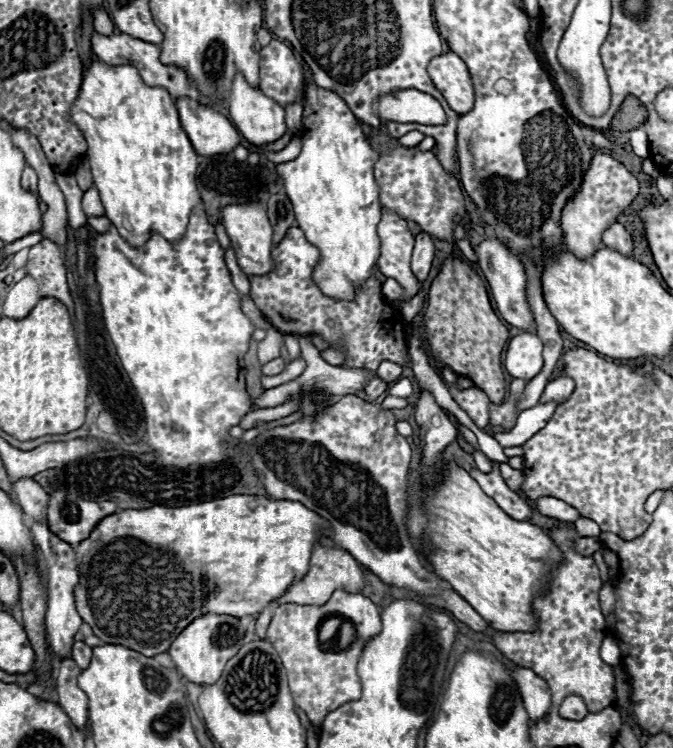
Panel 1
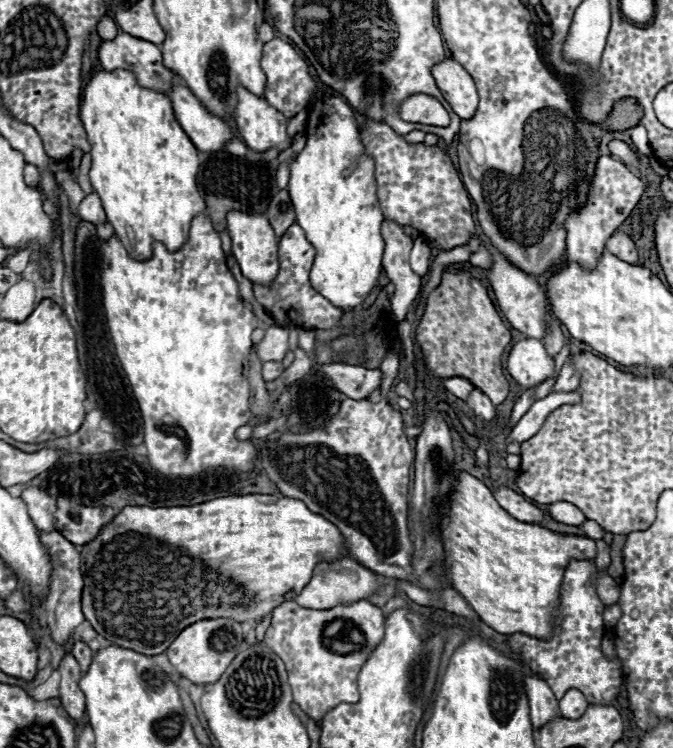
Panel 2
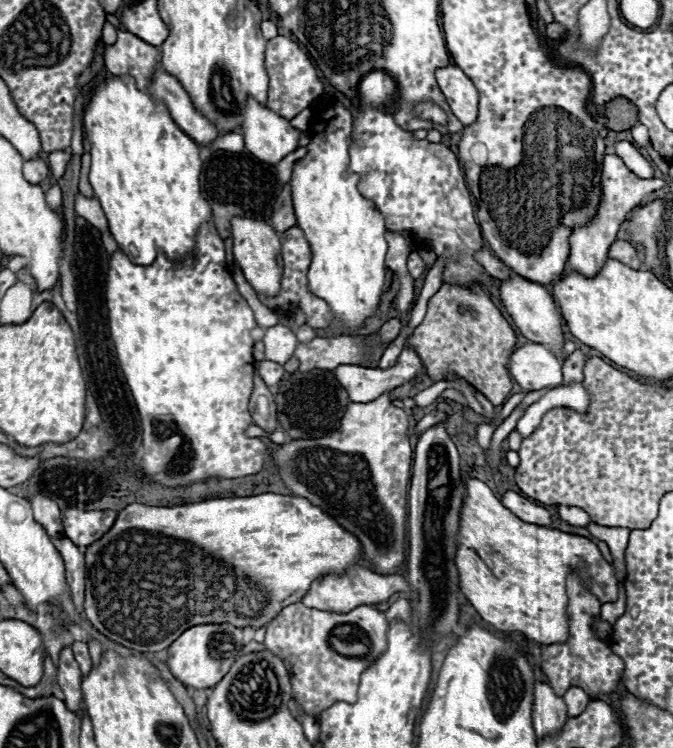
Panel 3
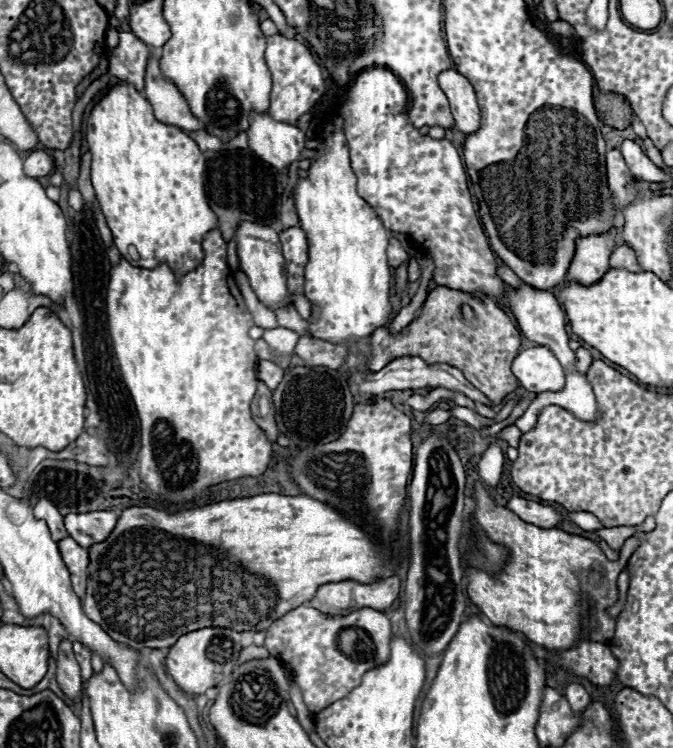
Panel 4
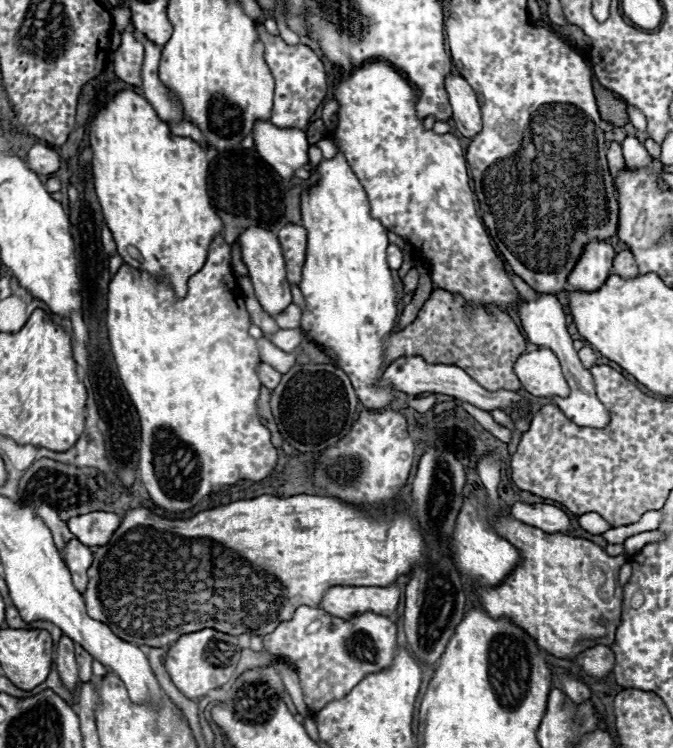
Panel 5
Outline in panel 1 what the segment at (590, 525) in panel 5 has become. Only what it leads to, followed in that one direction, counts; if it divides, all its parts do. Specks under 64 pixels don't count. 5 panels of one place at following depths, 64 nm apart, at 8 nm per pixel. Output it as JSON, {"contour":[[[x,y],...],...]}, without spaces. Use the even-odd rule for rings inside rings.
{"contour":[[[542,496],[542,498],[536,498],[536,500],[526,498],[526,500],[528,500],[528,504],[534,506],[540,514],[550,516],[550,518],[556,518],[556,520],[560,520],[560,522],[574,522],[574,520],[580,516],[572,506],[564,504],[562,500],[550,498],[550,496]]]}

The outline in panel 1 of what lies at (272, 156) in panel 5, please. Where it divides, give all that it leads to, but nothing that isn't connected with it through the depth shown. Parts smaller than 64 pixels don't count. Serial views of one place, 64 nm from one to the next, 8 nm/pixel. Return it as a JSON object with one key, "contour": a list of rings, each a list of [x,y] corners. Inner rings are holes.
{"contour":[[[236,74],[232,80],[232,90],[230,90],[230,118],[234,122],[234,126],[238,128],[238,132],[254,146],[260,144],[270,144],[274,140],[278,140],[280,136],[284,136],[286,132],[286,122],[284,122],[284,108],[280,104],[276,104],[272,98],[268,98],[266,94],[262,94],[262,90],[250,86],[242,74]]]}

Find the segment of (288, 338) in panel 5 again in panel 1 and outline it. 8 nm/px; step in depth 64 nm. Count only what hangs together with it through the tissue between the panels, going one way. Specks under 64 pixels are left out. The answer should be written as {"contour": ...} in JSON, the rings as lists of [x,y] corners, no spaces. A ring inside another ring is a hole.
{"contour":[[[276,328],[266,330],[266,338],[258,342],[258,360],[260,360],[260,364],[266,364],[266,362],[274,360],[276,356],[280,356],[282,340],[284,340],[284,334],[278,332]]]}

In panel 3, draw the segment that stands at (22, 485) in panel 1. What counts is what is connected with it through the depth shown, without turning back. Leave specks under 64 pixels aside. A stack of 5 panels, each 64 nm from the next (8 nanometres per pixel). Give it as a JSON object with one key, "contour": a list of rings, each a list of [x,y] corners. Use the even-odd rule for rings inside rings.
{"contour":[[[32,494],[30,504],[32,504],[34,520],[38,524],[42,524],[46,534],[52,536],[52,538],[62,536],[64,530],[60,528],[60,508],[58,508],[58,504],[50,498],[44,498],[42,494]]]}

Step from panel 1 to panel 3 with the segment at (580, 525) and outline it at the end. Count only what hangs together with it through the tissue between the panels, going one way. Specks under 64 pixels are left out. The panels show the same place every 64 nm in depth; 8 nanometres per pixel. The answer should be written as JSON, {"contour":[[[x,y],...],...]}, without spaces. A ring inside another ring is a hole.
{"contour":[[[594,522],[588,524],[586,530],[588,530],[594,538],[604,540],[604,542],[610,546],[610,552],[612,552],[612,556],[614,556],[614,562],[612,562],[614,574],[616,574],[618,580],[624,580],[624,572],[626,572],[626,568],[624,568],[624,548],[626,548],[626,544],[628,544],[628,534],[630,534],[630,530],[628,530],[628,528],[604,528],[604,526],[598,526],[598,524],[594,524]]]}

